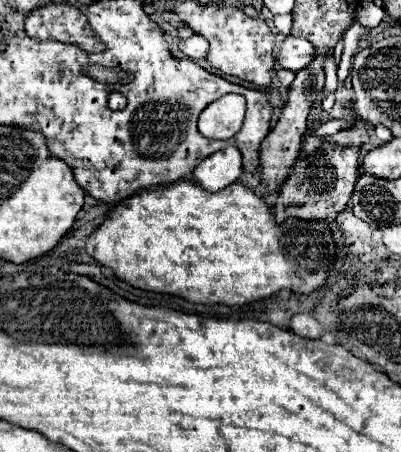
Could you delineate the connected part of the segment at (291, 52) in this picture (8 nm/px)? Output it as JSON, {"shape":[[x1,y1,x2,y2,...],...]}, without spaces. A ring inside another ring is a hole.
{"shape":[[287,36,285,42,279,48,279,62,283,68,299,72,299,68,305,68,315,58,315,46,303,38]]}

